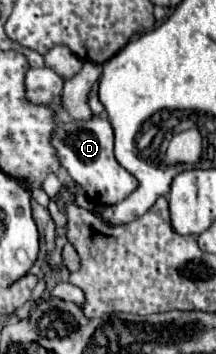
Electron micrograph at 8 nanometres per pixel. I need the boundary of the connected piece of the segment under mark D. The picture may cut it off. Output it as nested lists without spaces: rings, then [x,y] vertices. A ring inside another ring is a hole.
[[[92,116],[90,120],[62,120],[52,132],[52,146],[56,148],[60,166],[66,168],[70,178],[86,192],[92,204],[116,204],[130,196],[138,186],[138,180],[114,158],[114,128],[110,126],[108,118]]]

